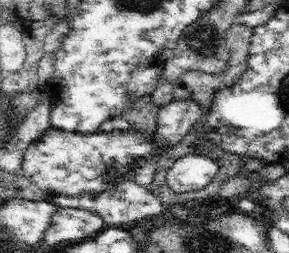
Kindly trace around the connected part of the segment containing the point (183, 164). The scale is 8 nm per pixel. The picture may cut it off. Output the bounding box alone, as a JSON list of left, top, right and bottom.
[166,154,218,194]

